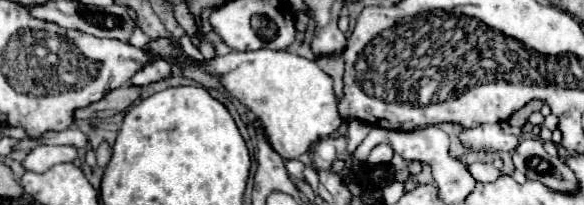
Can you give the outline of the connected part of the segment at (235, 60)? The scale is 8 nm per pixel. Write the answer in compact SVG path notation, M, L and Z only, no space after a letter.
M261 48L255 52L231 52L217 56L203 66L215 74L229 94L241 100L261 122L269 144L285 160L299 158L313 142L333 134L339 128L337 98L333 78L317 62L291 54L287 50Z

